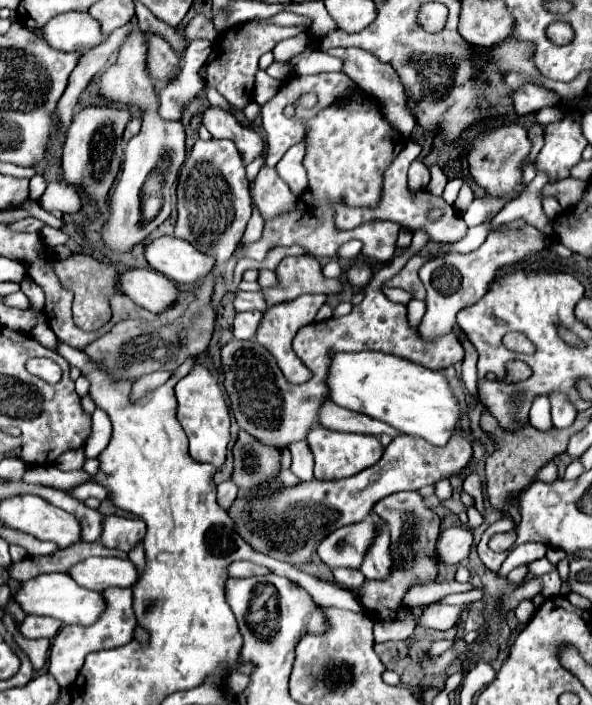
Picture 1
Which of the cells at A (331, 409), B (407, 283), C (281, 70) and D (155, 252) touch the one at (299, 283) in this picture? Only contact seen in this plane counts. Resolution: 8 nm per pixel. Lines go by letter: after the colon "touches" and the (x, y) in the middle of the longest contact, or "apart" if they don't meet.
A: apart
B: apart
C: apart
D: apart

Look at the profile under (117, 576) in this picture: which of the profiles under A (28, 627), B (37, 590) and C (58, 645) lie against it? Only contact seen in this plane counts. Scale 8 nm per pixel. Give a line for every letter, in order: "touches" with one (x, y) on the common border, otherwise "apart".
A: apart
B: touches (81, 585)
C: touches (117, 587)

